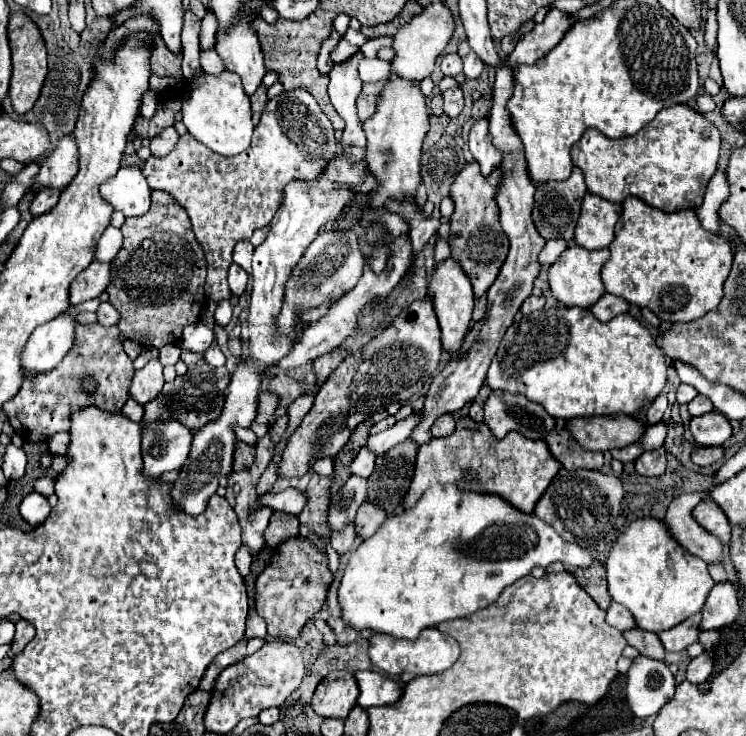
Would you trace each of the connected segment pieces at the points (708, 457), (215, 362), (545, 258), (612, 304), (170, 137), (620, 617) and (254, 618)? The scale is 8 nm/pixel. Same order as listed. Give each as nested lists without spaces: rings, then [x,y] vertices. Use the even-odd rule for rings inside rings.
[[[697,447],[691,453],[691,461],[699,467],[709,467],[711,463],[719,461],[723,457],[723,449],[721,447]]]
[[[217,341],[211,343],[211,347],[205,351],[203,357],[205,357],[205,361],[207,361],[211,367],[221,367],[221,365],[225,365],[225,355],[221,353]]]
[[[559,237],[559,239],[549,239],[547,245],[543,247],[543,251],[539,253],[539,263],[541,263],[541,265],[551,265],[551,263],[555,263],[557,257],[559,257],[567,247],[569,247],[569,243],[567,243],[567,241],[561,241],[561,237]]]
[[[605,293],[593,307],[591,307],[591,313],[599,319],[599,321],[609,321],[621,313],[627,313],[629,309],[629,303],[623,301],[621,297],[615,297],[615,295],[609,295]]]
[[[165,127],[159,135],[155,135],[155,137],[151,139],[151,145],[149,145],[151,155],[153,155],[153,157],[165,157],[169,151],[175,149],[177,139],[179,139],[179,135],[177,135],[175,127]]]
[[[611,601],[609,609],[607,609],[607,623],[619,631],[627,631],[627,629],[633,629],[635,627],[635,621],[633,621],[633,615],[629,613],[629,609],[625,609],[623,605]]]
[[[251,609],[251,611],[249,611],[249,617],[247,617],[247,631],[245,631],[245,637],[251,639],[251,637],[265,637],[265,635],[267,635],[265,621]]]

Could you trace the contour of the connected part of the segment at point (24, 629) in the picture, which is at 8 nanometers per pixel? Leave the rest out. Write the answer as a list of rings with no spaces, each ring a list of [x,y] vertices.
[[[21,619],[17,623],[17,631],[15,631],[15,639],[11,643],[11,651],[13,653],[19,653],[33,639],[33,635],[35,635],[35,629],[31,627],[31,623],[27,623],[27,621]]]

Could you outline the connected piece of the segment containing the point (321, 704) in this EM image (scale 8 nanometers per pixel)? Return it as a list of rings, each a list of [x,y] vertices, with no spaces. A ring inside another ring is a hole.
[[[331,671],[315,689],[313,709],[321,717],[345,719],[357,705],[359,687],[349,671]]]

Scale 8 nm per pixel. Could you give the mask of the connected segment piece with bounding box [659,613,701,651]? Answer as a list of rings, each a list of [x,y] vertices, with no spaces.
[[[695,613],[693,617],[685,619],[681,625],[661,631],[659,639],[665,651],[685,651],[691,643],[695,643],[699,635],[699,621],[701,621],[701,613]]]

